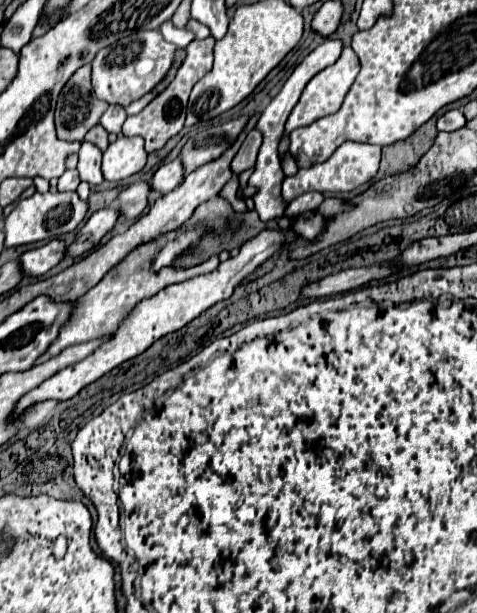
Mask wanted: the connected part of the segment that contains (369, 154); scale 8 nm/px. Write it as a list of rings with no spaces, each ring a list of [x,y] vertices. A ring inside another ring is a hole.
[[[342,143],[330,159],[326,159],[322,165],[314,165],[308,169],[298,169],[296,175],[284,177],[282,183],[282,193],[284,201],[290,203],[302,193],[308,191],[320,191],[320,193],[334,193],[334,191],[352,191],[364,183],[368,183],[376,173],[378,173],[378,163],[381,159],[381,147],[378,145],[368,145],[368,143]],[[348,151],[352,151],[352,157],[348,157]]]

